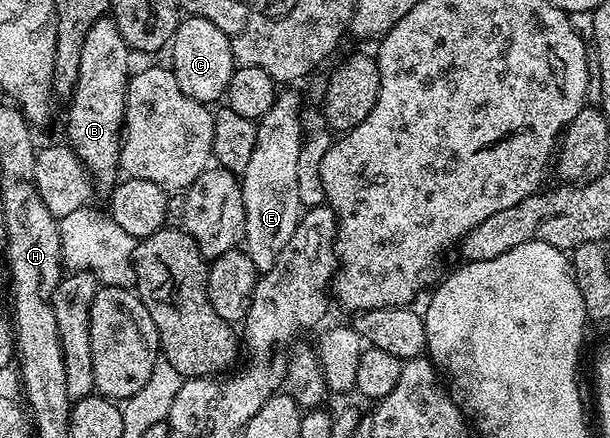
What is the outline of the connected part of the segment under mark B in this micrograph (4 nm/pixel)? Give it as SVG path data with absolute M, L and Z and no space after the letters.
M104 17L88 29L88 37L84 39L84 53L80 53L80 69L74 93L69 100L70 116L66 119L66 127L70 130L68 146L82 160L91 180L103 193L114 190L120 179L120 149L122 148L122 125L126 117L126 87L130 83L132 66L130 46L120 37L120 29L114 24L113 18Z

